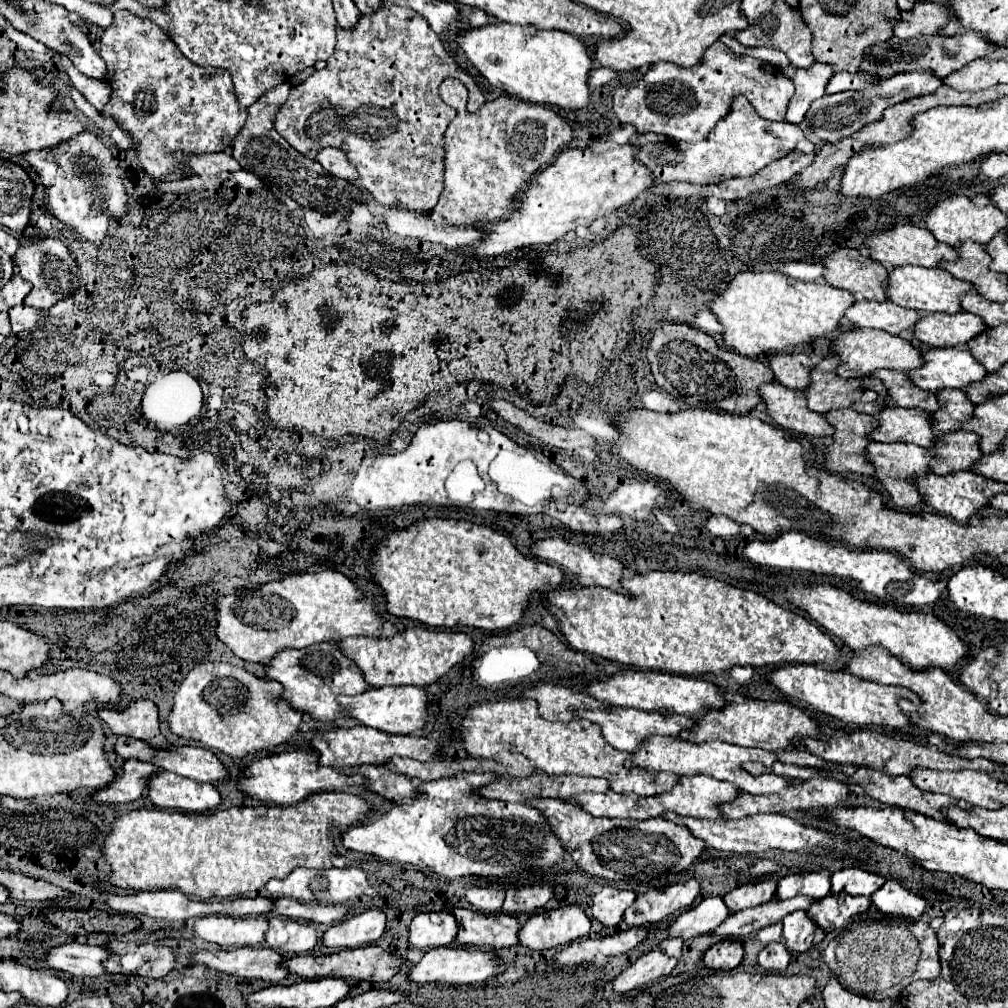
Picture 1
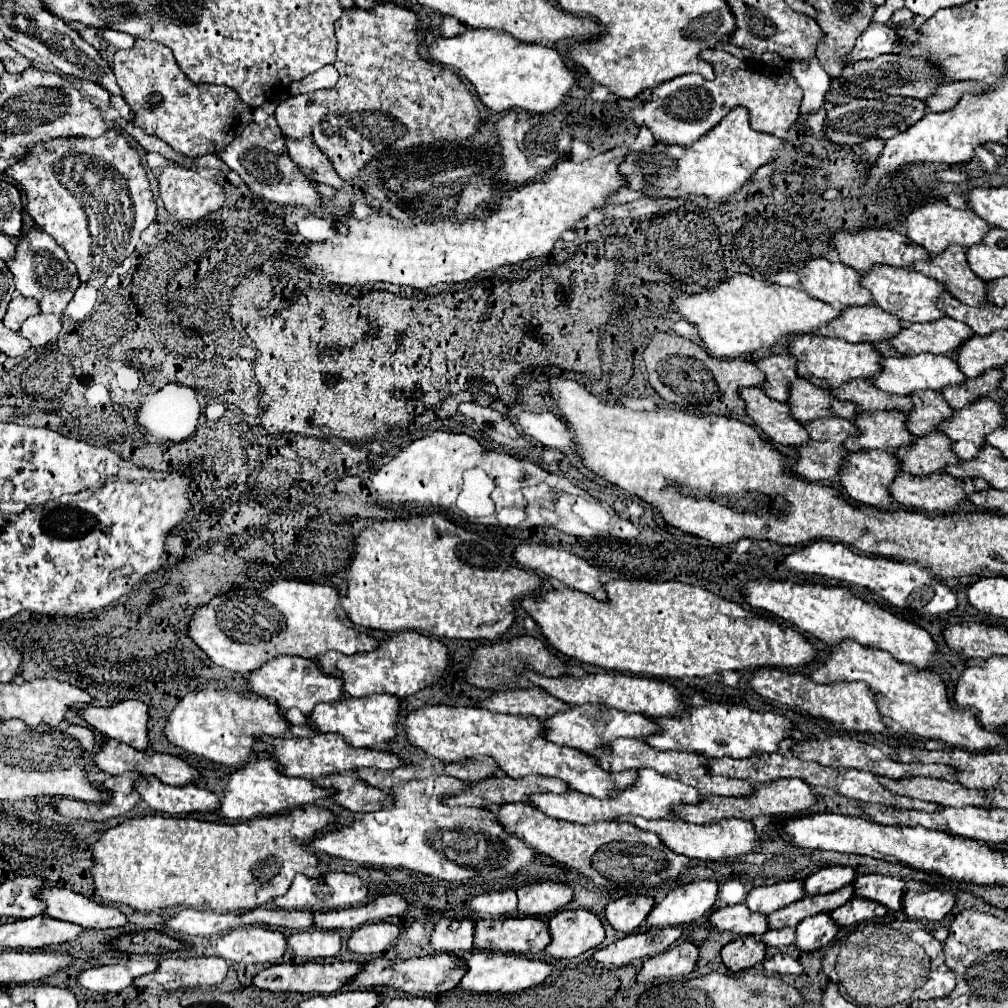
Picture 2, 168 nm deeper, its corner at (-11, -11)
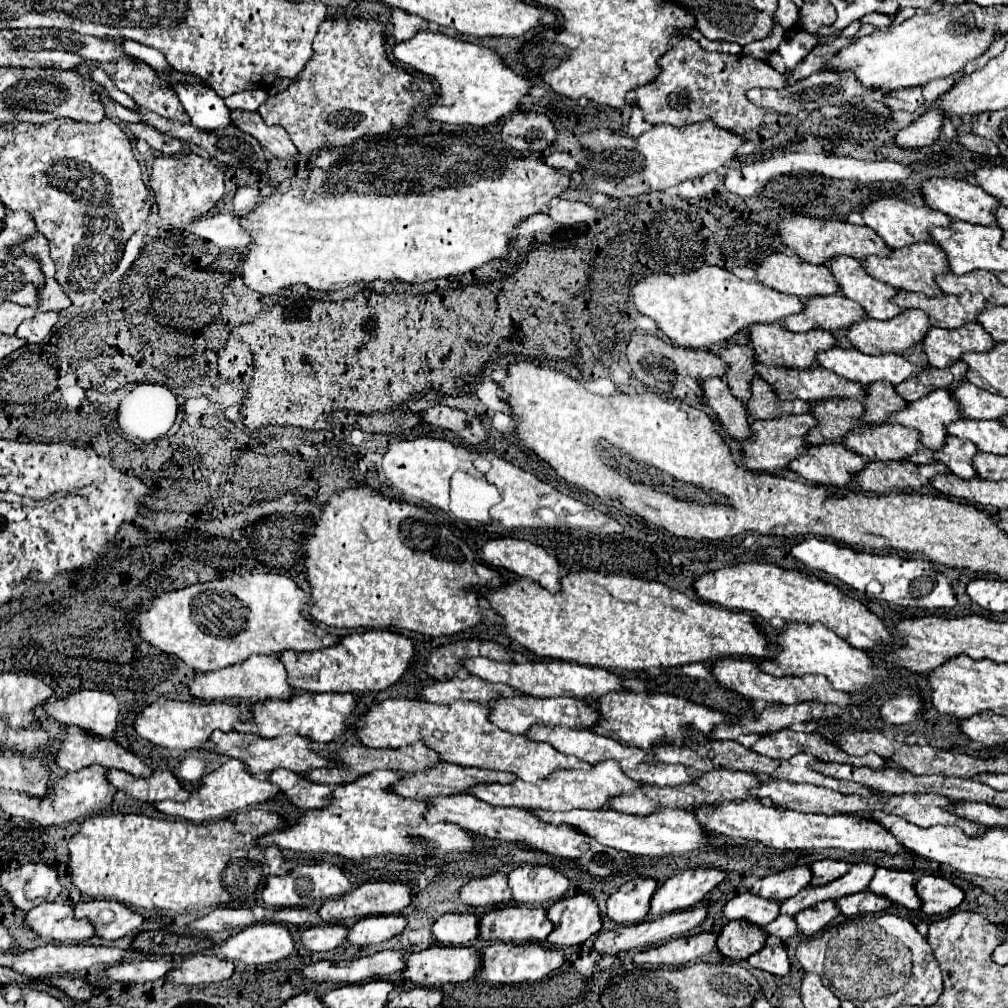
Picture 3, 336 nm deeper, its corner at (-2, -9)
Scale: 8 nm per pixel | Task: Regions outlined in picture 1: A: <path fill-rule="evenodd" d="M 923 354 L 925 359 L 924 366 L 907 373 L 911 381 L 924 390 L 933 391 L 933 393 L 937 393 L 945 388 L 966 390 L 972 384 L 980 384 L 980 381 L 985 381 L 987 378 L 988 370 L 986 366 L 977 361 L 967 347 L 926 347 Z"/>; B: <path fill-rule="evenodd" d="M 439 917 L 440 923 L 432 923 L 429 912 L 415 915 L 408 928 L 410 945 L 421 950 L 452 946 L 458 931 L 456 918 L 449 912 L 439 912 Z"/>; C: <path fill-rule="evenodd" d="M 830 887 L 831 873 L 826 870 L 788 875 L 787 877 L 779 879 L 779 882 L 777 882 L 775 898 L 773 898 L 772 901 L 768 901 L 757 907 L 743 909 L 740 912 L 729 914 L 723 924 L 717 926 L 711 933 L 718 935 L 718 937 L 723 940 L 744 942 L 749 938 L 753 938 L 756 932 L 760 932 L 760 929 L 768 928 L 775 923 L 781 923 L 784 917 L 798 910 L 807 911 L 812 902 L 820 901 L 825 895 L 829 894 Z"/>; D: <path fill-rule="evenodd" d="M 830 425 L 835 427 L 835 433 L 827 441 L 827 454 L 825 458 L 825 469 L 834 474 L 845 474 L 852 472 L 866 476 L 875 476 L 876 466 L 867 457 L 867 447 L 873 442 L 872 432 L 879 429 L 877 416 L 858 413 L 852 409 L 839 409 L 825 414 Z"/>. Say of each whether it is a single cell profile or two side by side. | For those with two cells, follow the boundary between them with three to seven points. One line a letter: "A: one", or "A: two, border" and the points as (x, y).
A: one
B: one
C: two, border (775, 899), (788, 899), (791, 896), (804, 895), (812, 901)
D: one

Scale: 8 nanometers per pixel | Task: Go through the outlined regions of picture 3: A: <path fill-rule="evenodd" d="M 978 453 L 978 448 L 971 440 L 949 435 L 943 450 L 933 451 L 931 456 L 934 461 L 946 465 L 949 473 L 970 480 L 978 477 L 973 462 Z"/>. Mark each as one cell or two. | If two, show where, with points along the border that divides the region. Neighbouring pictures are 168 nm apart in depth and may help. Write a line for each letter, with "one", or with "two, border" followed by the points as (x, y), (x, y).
A: one

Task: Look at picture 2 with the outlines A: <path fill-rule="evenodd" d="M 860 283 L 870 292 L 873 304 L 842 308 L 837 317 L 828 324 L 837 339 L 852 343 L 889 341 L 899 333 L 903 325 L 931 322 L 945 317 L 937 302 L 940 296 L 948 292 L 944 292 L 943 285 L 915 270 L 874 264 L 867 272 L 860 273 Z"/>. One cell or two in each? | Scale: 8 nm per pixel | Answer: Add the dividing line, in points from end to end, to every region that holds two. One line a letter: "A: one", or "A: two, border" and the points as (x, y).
A: two, border (872, 304), (888, 311), (904, 324)

